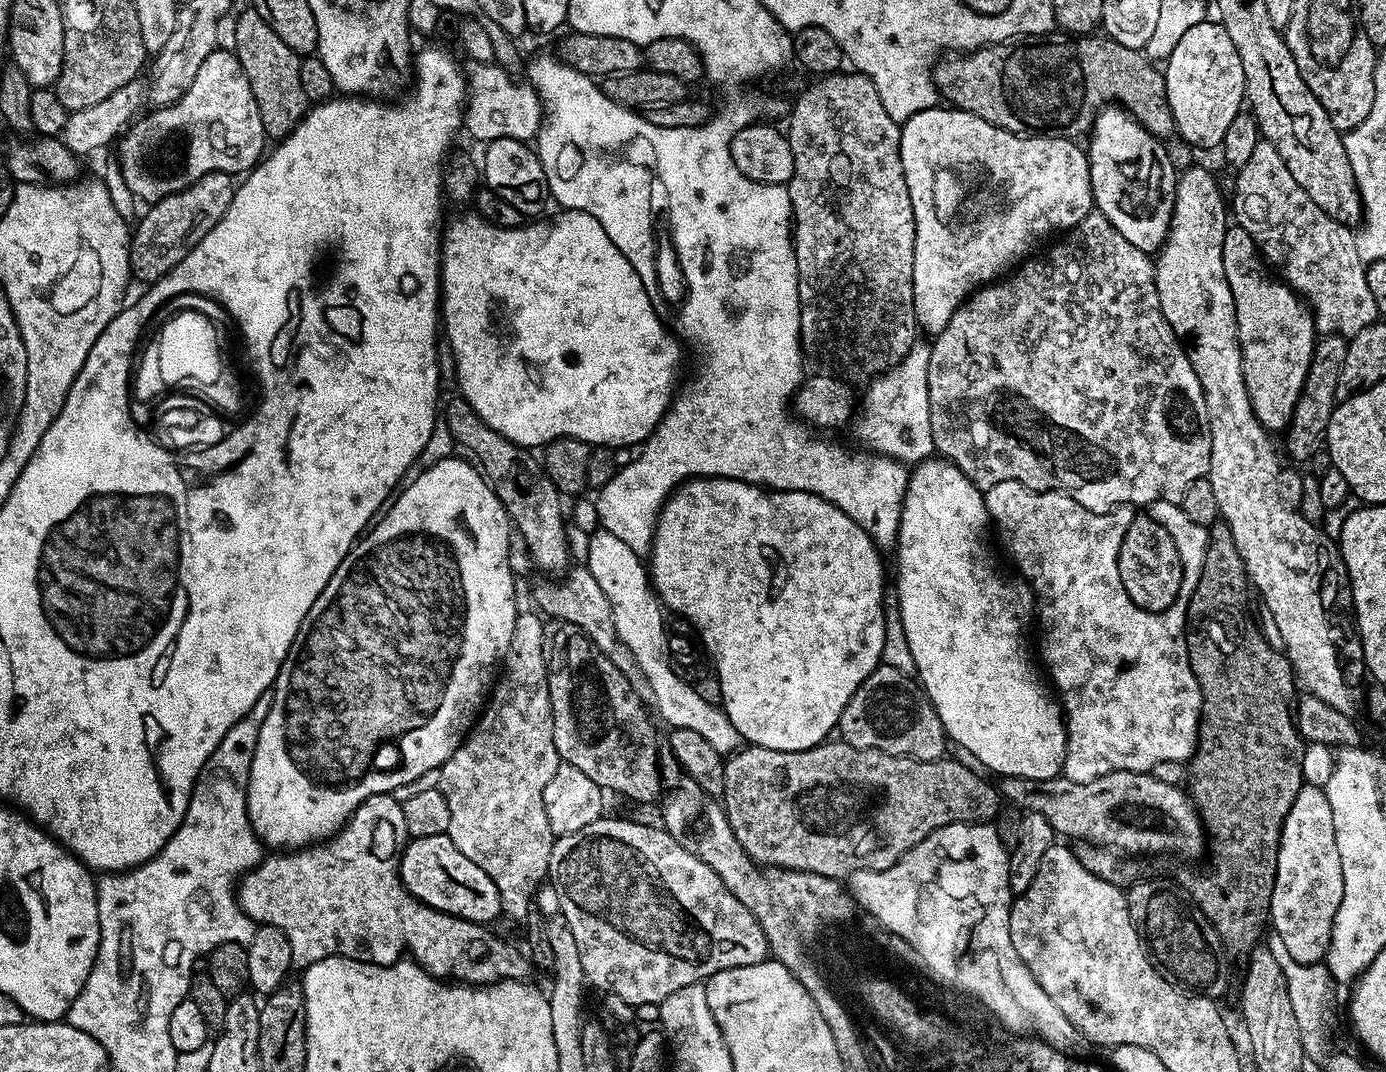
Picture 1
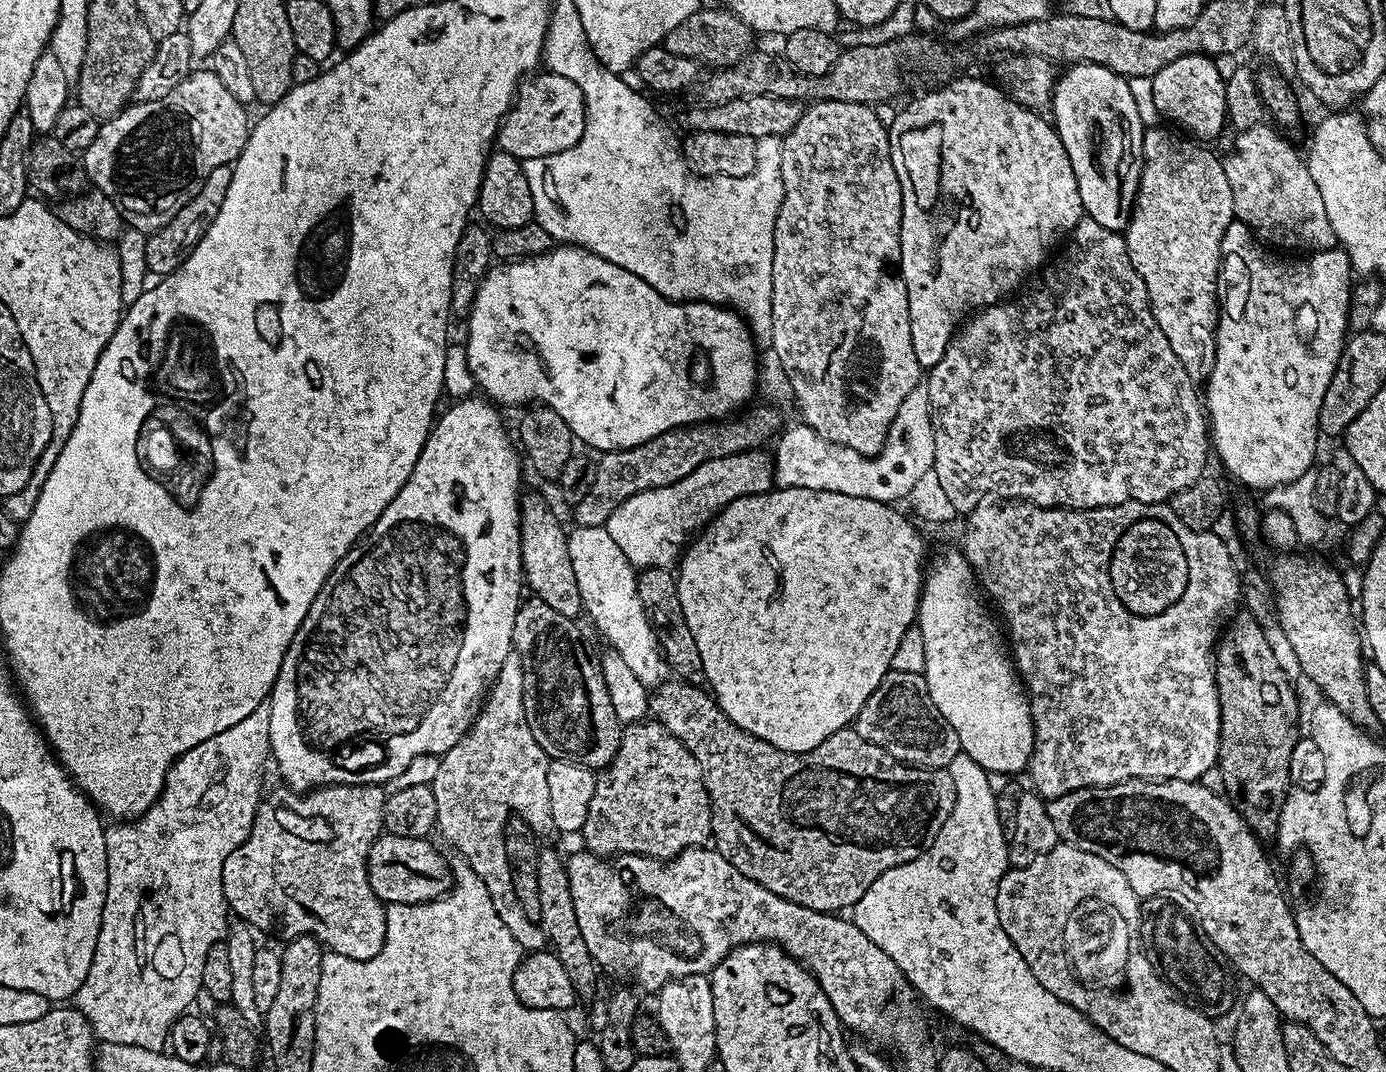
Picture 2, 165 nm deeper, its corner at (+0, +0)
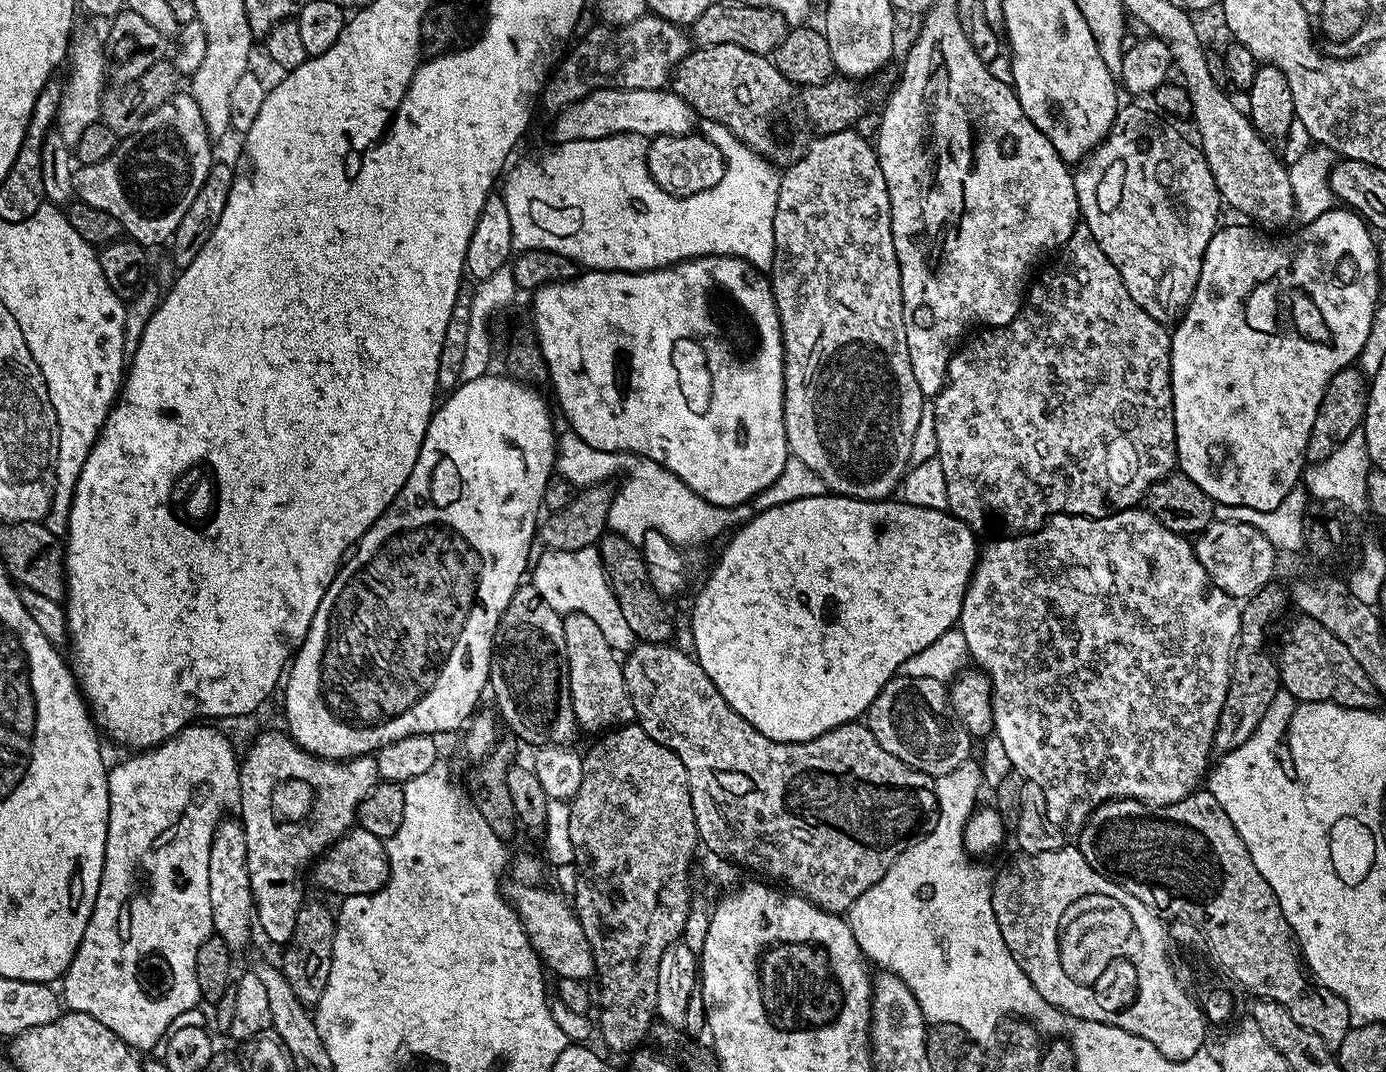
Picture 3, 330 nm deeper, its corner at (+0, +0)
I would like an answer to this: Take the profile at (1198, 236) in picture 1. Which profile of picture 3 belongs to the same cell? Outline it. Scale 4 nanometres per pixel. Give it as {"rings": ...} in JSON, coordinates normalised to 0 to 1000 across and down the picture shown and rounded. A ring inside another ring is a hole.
{"rings":[[[813,97],[806,104],[802,123],[790,139],[789,146],[792,148],[802,150],[797,155],[788,179],[788,187],[781,188],[781,205],[795,237],[798,237],[807,252],[812,271],[815,271],[815,278],[818,278],[830,297],[843,304],[851,299],[854,288],[861,283],[867,241],[879,212],[877,204],[882,195],[882,184],[869,143],[861,132],[859,134],[847,117],[842,116],[846,114],[830,100]]]}

